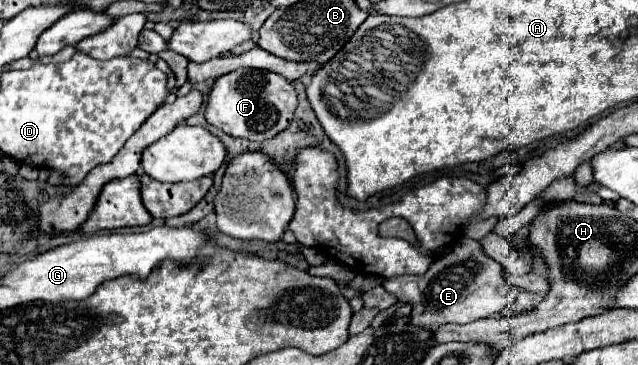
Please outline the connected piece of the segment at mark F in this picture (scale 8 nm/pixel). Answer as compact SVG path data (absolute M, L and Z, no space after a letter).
M235 70L217 78L207 98L205 118L229 136L263 142L281 134L293 122L295 108L297 92L283 76L265 70Z

